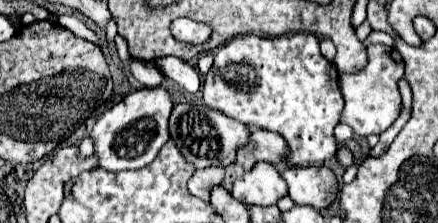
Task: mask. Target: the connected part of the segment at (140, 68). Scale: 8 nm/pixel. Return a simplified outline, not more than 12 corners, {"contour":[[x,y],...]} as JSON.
{"contour":[[132,61],[132,75],[148,87],[160,85],[164,77],[156,66]]}

